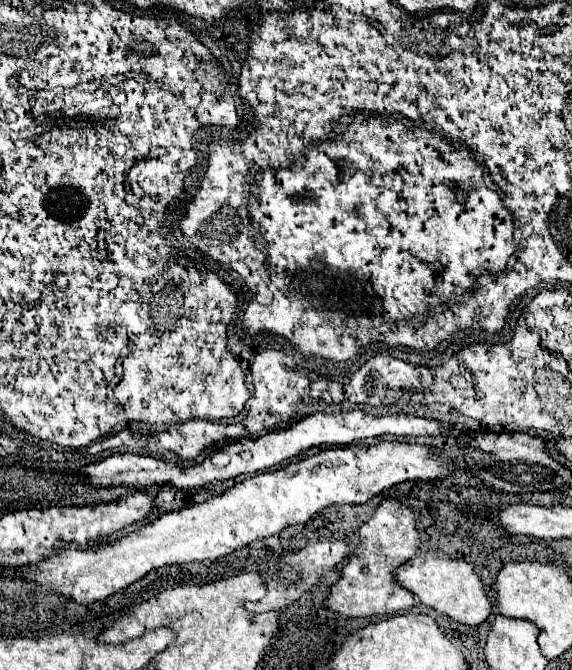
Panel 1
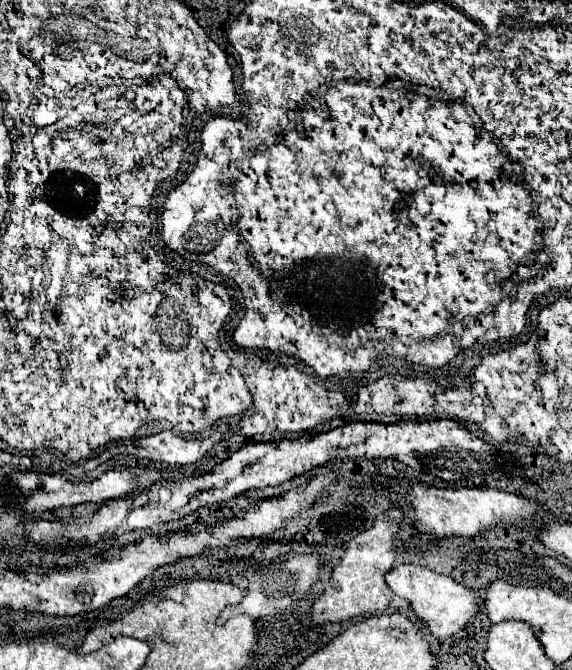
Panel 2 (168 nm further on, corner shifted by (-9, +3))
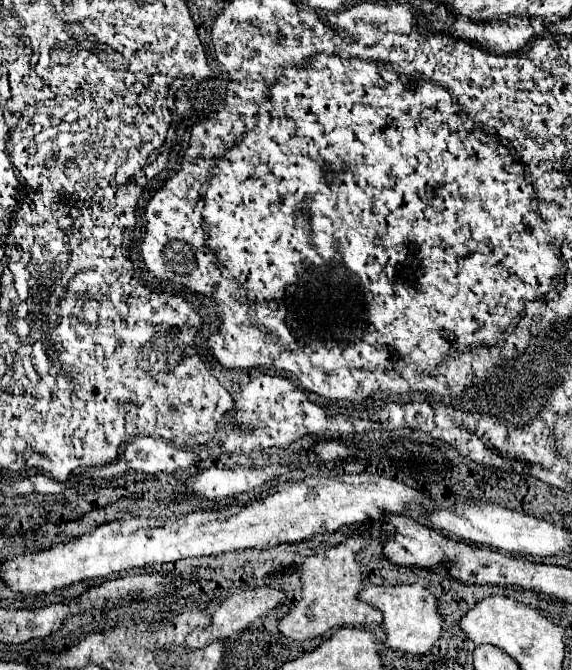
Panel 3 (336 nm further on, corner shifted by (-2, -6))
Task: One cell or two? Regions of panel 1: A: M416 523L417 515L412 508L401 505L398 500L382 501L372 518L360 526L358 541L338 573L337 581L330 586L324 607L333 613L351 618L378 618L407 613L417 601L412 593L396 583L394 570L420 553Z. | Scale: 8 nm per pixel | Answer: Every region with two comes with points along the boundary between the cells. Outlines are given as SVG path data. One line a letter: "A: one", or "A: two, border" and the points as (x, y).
A: one

